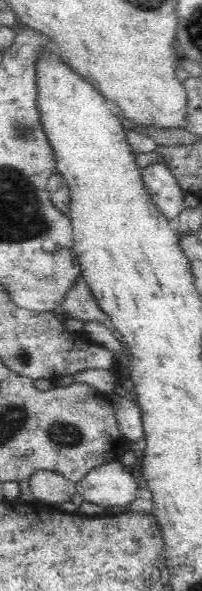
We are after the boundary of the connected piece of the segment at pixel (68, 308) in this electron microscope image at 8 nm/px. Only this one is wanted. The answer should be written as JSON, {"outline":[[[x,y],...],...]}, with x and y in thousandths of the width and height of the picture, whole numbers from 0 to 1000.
{"outline":[[[401,469],[366,477],[366,484],[337,494],[317,496],[297,516],[327,538],[376,538],[411,545],[475,543],[515,552],[545,552],[545,540],[505,528],[446,487]]]}

